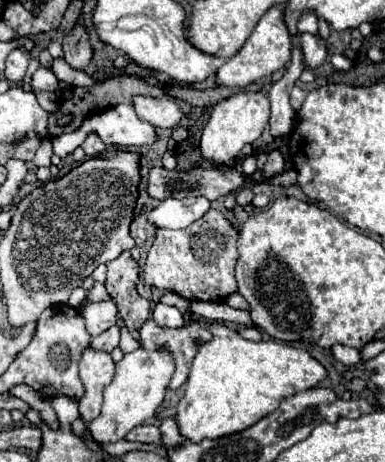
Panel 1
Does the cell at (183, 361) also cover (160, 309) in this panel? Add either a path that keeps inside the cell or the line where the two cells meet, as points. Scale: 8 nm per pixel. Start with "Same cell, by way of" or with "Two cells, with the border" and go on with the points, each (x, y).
Two cells, with the border (151, 319), (155, 320), (155, 323), (157, 323), (157, 325), (160, 325), (161, 327), (172, 328), (182, 327), (186, 322)

